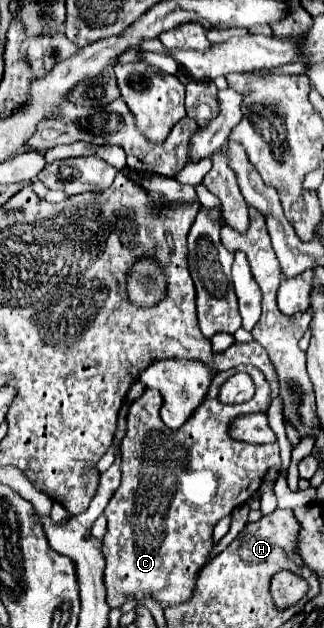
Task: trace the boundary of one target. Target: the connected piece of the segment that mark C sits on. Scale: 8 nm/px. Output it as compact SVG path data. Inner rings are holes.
M236 366L218 374L212 384L210 392L202 406L196 408L192 418L178 428L170 430L160 420L160 406L162 396L156 390L146 390L142 398L132 402L128 412L128 434L120 448L120 472L122 482L116 494L108 502L108 532L102 540L102 554L106 560L104 570L104 584L106 588L106 602L110 608L122 606L128 598L142 598L142 592L152 592L162 608L186 602L198 578L198 570L206 564L208 552L212 550L212 528L224 516L228 516L238 504L244 504L256 490L260 488L266 472L270 468L280 470L280 452L278 444L244 444L236 442L228 436L228 426L236 416L260 412L270 402L270 388L264 380L264 374L254 366ZM236 372L248 372L256 384L256 394L252 400L242 404L222 404L218 400L218 392L222 384ZM182 482L198 482L196 488L186 494L182 490Z

